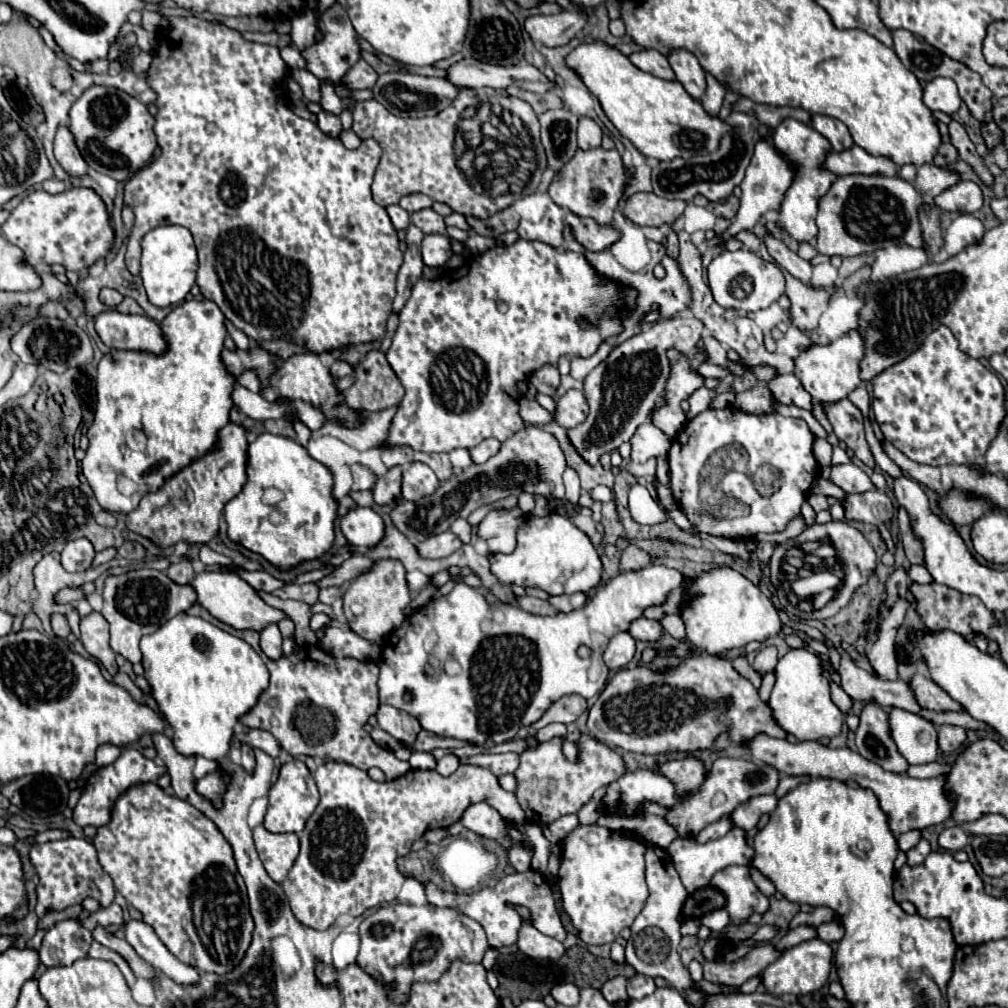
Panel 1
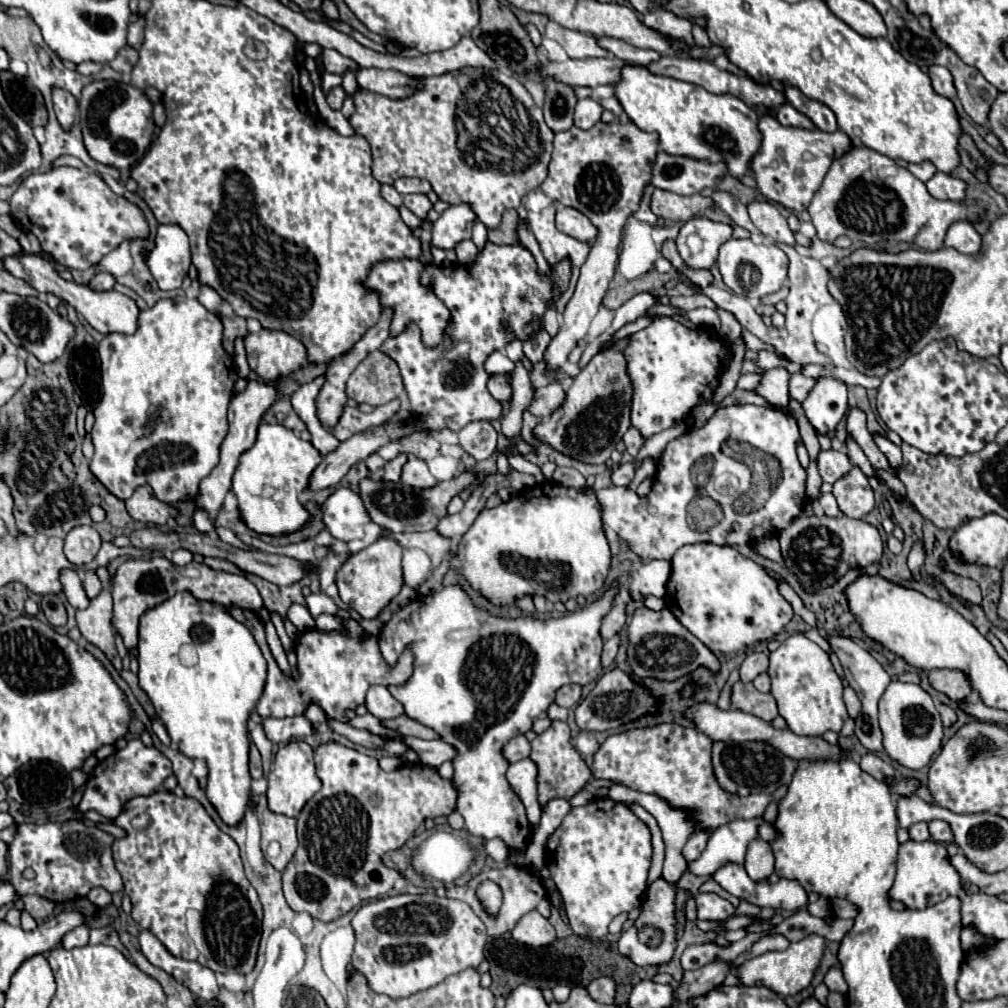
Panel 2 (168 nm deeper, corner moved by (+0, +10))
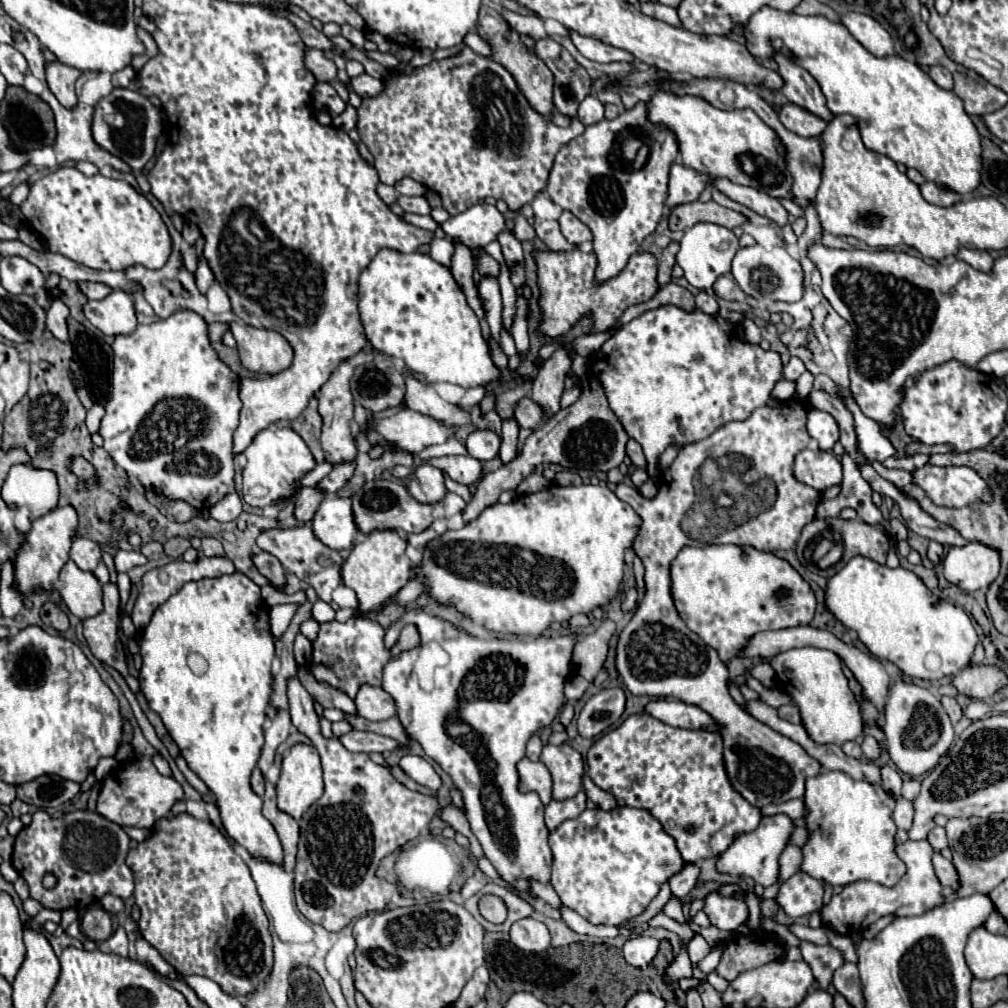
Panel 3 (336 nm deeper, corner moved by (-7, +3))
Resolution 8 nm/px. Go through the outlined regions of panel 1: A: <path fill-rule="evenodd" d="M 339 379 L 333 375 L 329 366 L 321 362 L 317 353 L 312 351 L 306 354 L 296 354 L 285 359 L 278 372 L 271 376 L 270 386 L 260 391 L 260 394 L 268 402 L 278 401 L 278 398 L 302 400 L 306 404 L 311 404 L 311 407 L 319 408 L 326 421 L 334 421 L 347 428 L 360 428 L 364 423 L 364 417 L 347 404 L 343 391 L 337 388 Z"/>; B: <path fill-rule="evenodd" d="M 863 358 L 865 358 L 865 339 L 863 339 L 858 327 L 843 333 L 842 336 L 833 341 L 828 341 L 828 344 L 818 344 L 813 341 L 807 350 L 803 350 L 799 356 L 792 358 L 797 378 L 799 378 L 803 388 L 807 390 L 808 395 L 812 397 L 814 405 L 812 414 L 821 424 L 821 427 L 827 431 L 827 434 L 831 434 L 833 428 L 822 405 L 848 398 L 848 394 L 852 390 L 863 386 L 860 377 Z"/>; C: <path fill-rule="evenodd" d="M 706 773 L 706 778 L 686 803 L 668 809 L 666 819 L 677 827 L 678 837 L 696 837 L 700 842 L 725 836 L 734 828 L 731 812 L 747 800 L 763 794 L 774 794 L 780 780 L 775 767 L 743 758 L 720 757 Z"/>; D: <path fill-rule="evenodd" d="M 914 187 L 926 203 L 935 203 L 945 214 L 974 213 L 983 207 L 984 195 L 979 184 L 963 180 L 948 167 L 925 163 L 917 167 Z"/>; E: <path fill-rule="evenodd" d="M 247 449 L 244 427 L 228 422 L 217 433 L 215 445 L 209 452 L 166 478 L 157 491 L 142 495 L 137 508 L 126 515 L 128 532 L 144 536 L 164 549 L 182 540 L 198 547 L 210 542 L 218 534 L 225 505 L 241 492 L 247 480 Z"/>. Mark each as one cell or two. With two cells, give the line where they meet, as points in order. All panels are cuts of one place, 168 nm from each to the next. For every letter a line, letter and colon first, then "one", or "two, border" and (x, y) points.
A: one
B: one
C: two, border (729, 815), (721, 815), (709, 823), (696, 837)
D: two, border (961, 178), (958, 182), (942, 191), (933, 200), (934, 202)
E: one

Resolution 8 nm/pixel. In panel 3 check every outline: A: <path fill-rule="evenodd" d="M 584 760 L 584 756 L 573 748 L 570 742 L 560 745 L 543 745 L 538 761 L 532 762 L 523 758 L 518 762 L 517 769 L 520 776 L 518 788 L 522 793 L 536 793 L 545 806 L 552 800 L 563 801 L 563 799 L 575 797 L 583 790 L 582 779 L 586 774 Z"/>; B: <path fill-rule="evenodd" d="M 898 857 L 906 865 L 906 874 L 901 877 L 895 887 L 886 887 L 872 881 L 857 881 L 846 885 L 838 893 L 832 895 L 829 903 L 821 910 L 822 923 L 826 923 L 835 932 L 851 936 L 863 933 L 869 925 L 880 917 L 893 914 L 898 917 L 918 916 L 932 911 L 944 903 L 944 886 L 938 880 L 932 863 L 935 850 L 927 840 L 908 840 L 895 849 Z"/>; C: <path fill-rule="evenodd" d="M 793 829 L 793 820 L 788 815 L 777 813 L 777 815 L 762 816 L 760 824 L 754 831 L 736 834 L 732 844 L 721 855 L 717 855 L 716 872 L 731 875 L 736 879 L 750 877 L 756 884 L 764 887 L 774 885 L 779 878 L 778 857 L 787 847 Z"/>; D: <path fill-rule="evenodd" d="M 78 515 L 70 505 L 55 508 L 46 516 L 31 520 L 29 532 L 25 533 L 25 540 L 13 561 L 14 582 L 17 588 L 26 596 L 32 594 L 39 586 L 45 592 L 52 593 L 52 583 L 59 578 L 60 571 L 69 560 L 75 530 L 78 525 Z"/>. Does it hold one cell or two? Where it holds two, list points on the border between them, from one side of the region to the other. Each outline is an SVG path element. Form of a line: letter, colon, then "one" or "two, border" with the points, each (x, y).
A: two, border (539, 759), (551, 776), (552, 799)
B: one
C: one
D: one

